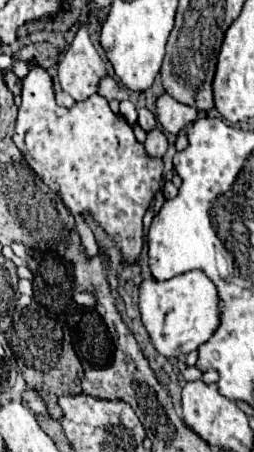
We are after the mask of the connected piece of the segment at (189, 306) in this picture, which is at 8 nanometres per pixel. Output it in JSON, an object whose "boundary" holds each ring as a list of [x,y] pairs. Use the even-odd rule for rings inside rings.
{"boundary":[[[186,271],[168,281],[142,281],[138,307],[154,349],[164,357],[180,357],[196,351],[218,327],[218,293],[202,271]]]}

